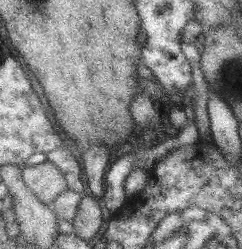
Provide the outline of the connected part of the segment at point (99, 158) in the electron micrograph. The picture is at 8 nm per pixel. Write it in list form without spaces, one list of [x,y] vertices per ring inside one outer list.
[[[94,143],[84,151],[84,174],[86,174],[86,184],[92,197],[103,197],[105,193],[104,179],[106,166],[110,163],[112,153],[106,149],[102,143]]]

